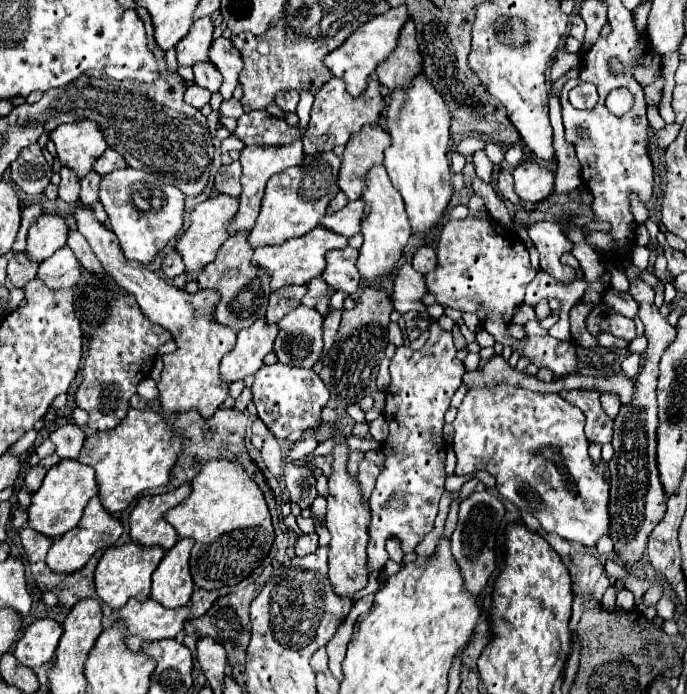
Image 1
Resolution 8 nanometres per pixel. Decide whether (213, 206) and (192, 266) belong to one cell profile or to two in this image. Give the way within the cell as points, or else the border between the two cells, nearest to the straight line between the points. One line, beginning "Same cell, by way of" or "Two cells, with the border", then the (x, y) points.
Same cell, by way of (203, 236)

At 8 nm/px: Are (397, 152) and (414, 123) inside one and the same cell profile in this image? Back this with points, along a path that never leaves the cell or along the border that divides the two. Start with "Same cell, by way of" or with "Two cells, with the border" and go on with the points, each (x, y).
Same cell, by way of (423, 135)

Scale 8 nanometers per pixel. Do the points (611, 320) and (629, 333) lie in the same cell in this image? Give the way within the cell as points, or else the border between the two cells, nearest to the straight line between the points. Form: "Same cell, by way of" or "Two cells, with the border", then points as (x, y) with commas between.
Same cell, by way of (624, 326)

